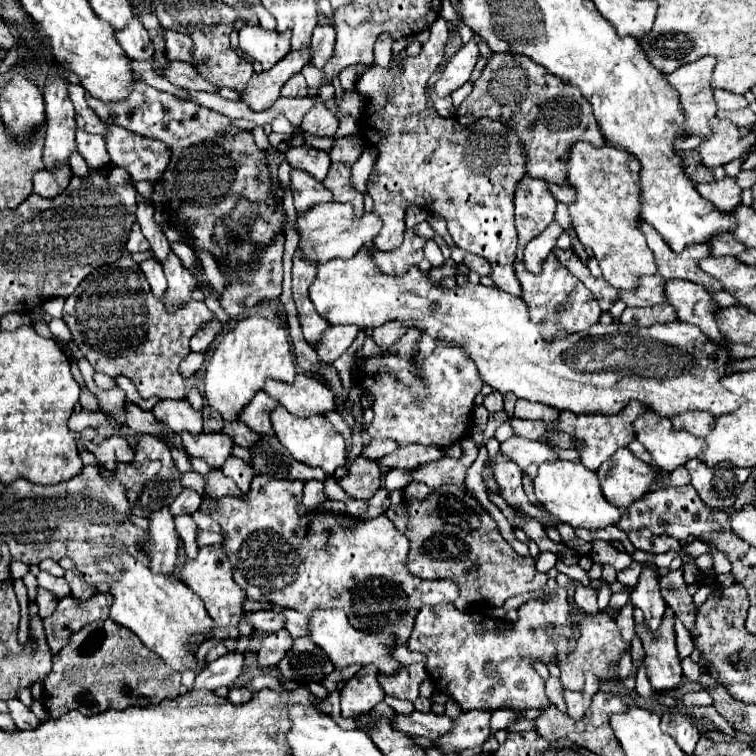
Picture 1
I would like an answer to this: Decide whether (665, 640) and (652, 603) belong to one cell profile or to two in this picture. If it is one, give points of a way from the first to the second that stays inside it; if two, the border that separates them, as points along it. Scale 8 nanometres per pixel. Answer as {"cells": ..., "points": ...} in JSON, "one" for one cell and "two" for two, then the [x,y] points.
{"cells":"two","points":[[655,635],[658,631],[658,628],[660,627],[660,624],[662,623],[662,620],[665,617],[667,607]]}

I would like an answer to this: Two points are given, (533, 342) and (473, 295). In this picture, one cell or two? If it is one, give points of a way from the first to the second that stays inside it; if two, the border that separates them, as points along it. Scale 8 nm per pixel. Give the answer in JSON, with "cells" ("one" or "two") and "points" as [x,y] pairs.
{"cells":"one","points":[[503,313]]}

